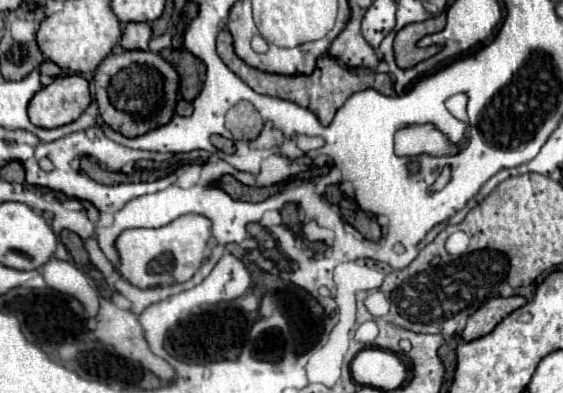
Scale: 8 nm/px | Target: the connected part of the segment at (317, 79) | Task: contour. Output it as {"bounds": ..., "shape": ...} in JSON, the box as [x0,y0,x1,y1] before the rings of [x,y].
{"bounds":[216,30,394,124],"shape":[[[222,30],[216,38],[216,46],[218,46],[218,56],[224,60],[224,64],[238,76],[242,78],[250,88],[254,88],[258,94],[268,94],[268,96],[276,96],[276,98],[282,98],[282,100],[290,100],[290,102],[296,102],[304,108],[310,108],[318,120],[322,124],[330,124],[330,120],[334,118],[336,110],[350,98],[350,94],[362,90],[364,88],[376,88],[378,92],[390,96],[394,94],[394,88],[392,88],[392,80],[388,74],[364,74],[362,76],[356,76],[352,74],[348,68],[342,68],[338,64],[338,60],[334,60],[332,56],[322,56],[318,62],[316,62],[316,72],[310,74],[310,76],[282,76],[282,74],[268,74],[268,72],[262,72],[262,70],[256,70],[252,66],[248,66],[244,60],[240,60],[232,48],[232,40],[230,40],[230,32],[228,30]]]}

